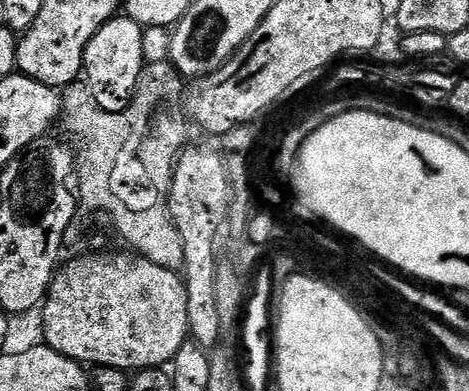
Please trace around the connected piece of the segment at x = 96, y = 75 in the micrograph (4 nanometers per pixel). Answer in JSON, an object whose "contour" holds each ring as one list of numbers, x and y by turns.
{"contour":[[115,16,103,24,96,36,92,36,84,52,82,68,91,96,95,104,109,113,118,113,128,108,134,99,141,70,147,63,144,56,143,29,143,26,136,24,131,18]]}

